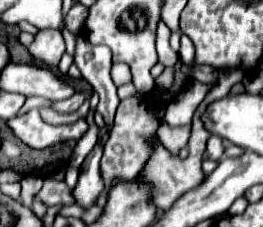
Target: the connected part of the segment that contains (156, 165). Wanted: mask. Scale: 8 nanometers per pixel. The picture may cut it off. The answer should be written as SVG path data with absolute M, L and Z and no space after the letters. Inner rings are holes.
M203 128L203 130L193 130L191 132L191 158L187 160L181 160L179 156L167 152L167 148L157 140L153 138L151 140L151 158L147 160L147 166L143 166L141 170L141 178L143 182L149 186L149 198L151 202L157 206L157 208L163 208L167 210L181 194L185 194L189 188L195 188L199 186L199 182L203 182L205 174L201 170L201 162L203 162L203 154L205 154L205 146L207 146L207 140L209 140L209 132Z

